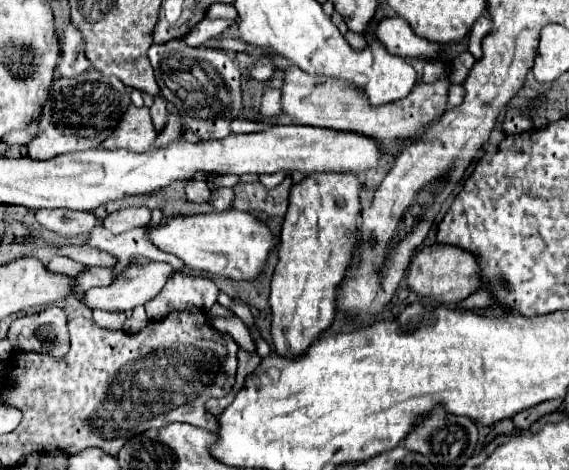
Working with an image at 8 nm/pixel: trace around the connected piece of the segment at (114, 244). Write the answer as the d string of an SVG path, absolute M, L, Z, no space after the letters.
M97 225L85 239L87 245L91 247L99 247L111 255L115 255L119 259L119 263L127 265L139 257L145 257L149 261L165 261L169 265L173 265L175 271L181 271L185 267L185 263L169 253L159 251L157 247L151 245L151 241L147 241L145 237L147 233L143 233L143 227L131 229L123 235L113 235L109 233L103 225Z

